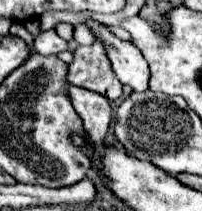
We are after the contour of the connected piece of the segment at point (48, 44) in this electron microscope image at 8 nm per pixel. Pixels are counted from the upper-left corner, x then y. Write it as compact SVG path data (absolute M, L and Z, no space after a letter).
M45 31L35 37L35 51L41 55L57 55L67 51L67 41L61 39L55 31Z

